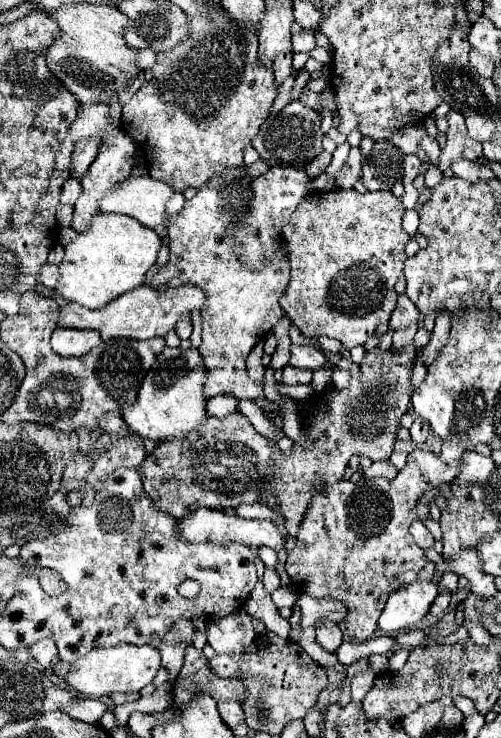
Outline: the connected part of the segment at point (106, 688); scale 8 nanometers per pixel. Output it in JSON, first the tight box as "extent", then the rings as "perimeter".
{"extent":[67,643,161,699],"perimeter":[[[121,643],[115,647],[97,647],[73,663],[73,667],[67,673],[67,685],[83,693],[85,697],[93,697],[93,699],[111,693],[141,691],[145,685],[153,681],[159,667],[161,667],[161,655],[151,645],[137,647],[137,645]]]}

